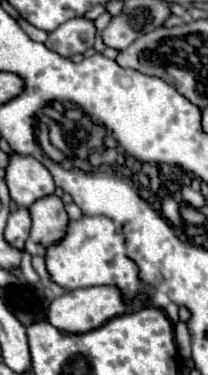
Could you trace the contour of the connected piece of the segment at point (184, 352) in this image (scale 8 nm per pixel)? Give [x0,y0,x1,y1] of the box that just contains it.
[175,321,191,359]

